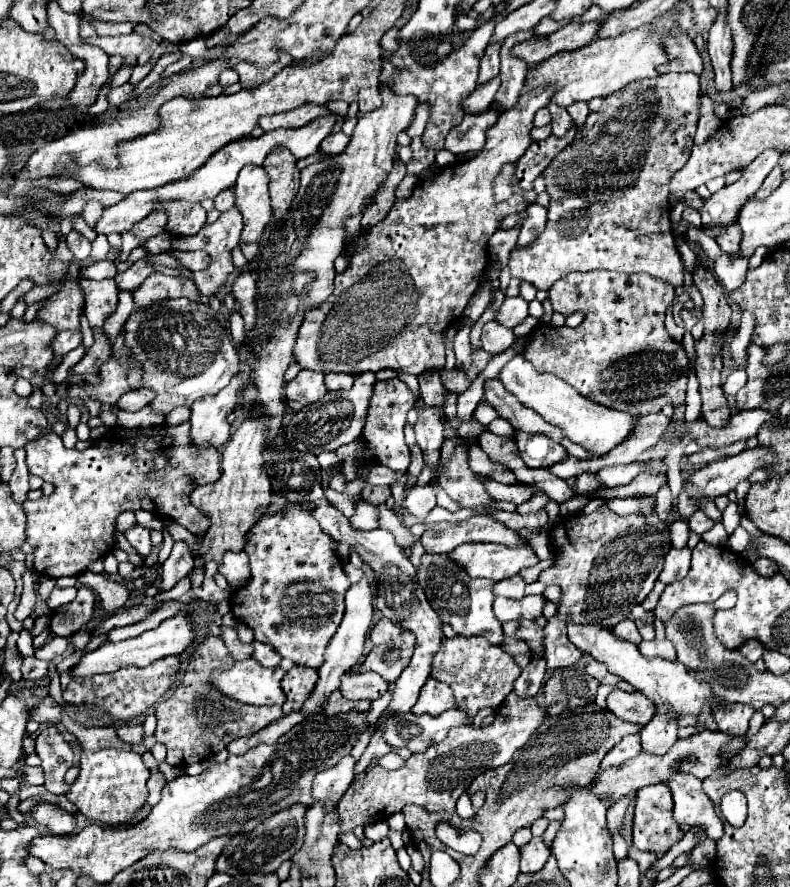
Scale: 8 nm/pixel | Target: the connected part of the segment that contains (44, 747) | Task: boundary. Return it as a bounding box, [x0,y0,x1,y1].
[36,728,74,794]

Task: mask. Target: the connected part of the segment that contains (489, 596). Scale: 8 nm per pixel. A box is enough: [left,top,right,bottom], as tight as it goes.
[418,554,502,646]

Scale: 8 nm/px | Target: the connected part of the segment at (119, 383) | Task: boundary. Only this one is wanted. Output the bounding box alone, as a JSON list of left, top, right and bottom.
[84,358,130,404]

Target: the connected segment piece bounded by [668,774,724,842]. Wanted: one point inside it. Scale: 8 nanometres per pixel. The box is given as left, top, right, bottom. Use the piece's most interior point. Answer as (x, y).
(691, 806)

